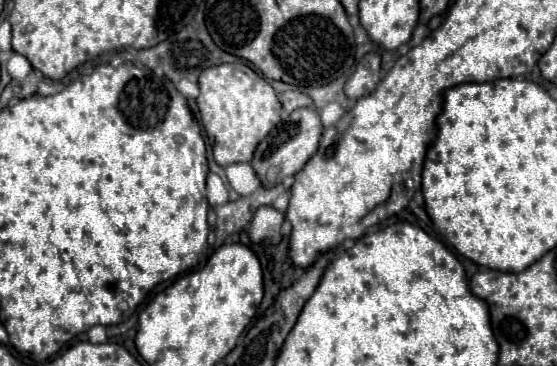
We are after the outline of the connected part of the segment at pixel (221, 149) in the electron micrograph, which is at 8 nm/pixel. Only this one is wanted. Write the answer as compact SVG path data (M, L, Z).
M242 62L206 68L200 74L198 84L201 125L204 133L214 138L212 152L216 164L230 166L234 162L250 162L260 140L280 122L282 104L278 102L274 88Z

